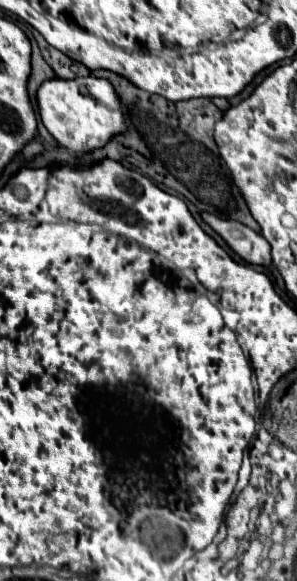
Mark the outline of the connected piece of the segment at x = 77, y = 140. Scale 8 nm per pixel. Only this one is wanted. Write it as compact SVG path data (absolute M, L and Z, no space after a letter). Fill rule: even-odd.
M88 76L74 80L46 80L38 90L38 106L46 130L72 154L90 154L96 148L104 148L114 136L128 132L120 94L106 78Z

